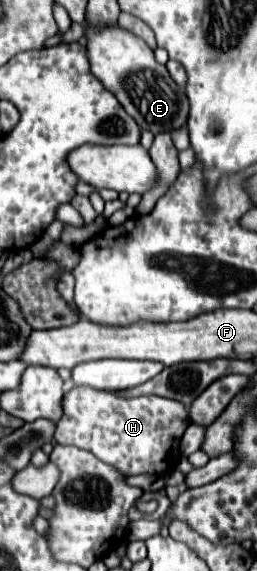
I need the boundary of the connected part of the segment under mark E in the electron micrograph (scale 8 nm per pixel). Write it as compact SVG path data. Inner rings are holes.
M86 23L86 55L90 61L92 75L116 95L126 113L152 133L172 131L186 125L188 119L188 97L170 77L168 69L154 59L152 49L142 39L136 39L130 31L116 27L88 27ZM150 69L150 71L148 71Z

